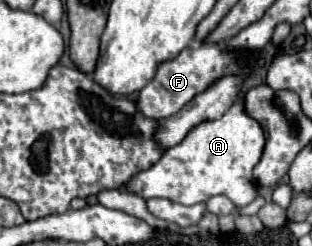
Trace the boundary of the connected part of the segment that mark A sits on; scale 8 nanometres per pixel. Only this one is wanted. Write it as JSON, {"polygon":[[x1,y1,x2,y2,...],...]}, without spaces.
{"polygon":[[238,97,220,119,198,123,178,145,170,147,158,163,134,175,134,179,130,179,126,185,130,193,144,199,166,197,182,205,194,205,208,201,214,195,224,195,234,205,244,207,258,195,252,169,258,163,262,149,264,131,260,123,248,115,244,97]]}

